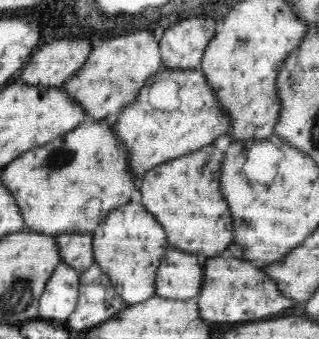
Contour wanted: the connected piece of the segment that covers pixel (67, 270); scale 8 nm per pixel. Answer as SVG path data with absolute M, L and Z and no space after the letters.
M59 262L39 299L38 318L65 323L77 307L79 277L75 268Z

